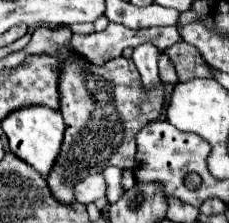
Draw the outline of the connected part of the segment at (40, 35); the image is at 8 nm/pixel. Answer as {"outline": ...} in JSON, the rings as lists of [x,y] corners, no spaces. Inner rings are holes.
{"outline":[[[41,27],[33,33],[31,43],[23,49],[25,55],[39,55],[39,53],[55,53],[71,39],[71,31],[67,27],[59,27],[55,31]]]}

